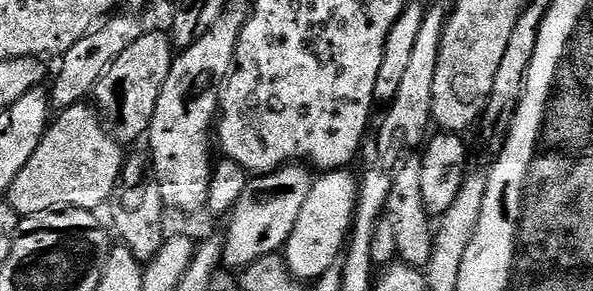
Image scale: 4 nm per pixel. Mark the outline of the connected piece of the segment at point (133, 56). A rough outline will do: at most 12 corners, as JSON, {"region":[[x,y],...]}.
{"region":[[144,31],[95,84],[120,146],[146,138],[177,50]]}

